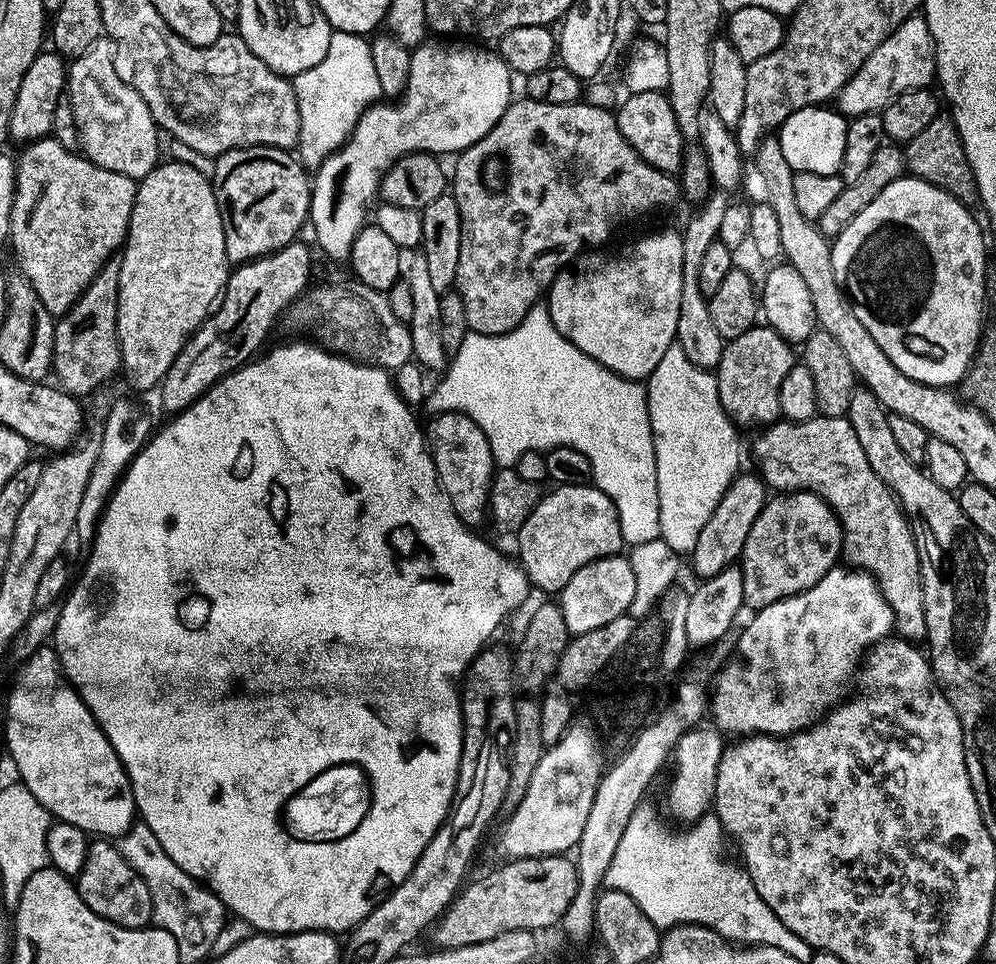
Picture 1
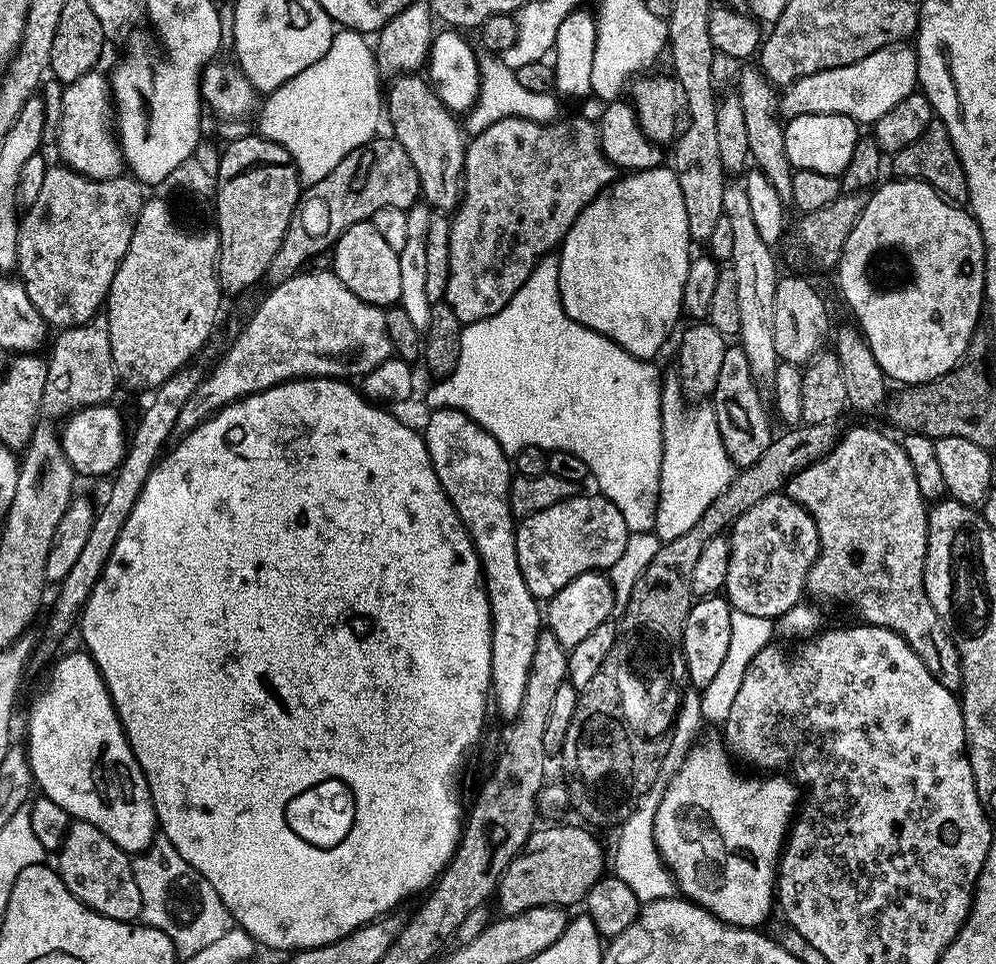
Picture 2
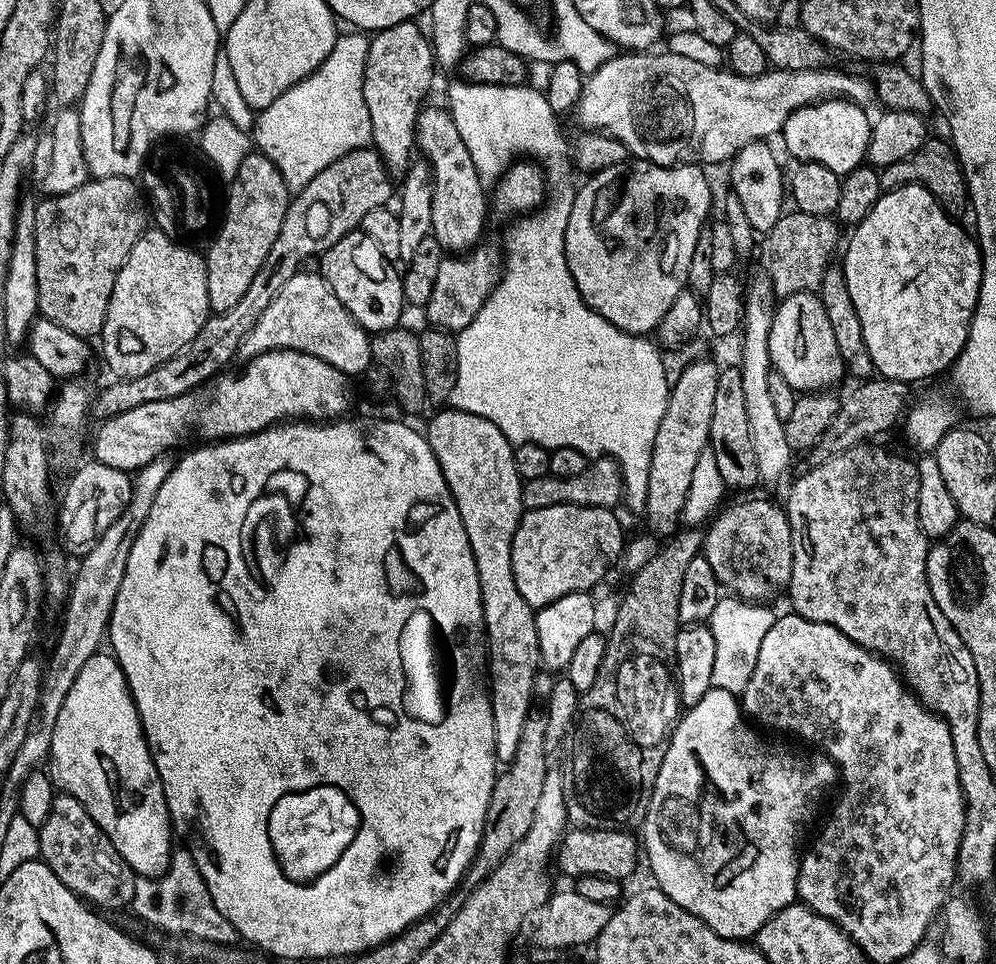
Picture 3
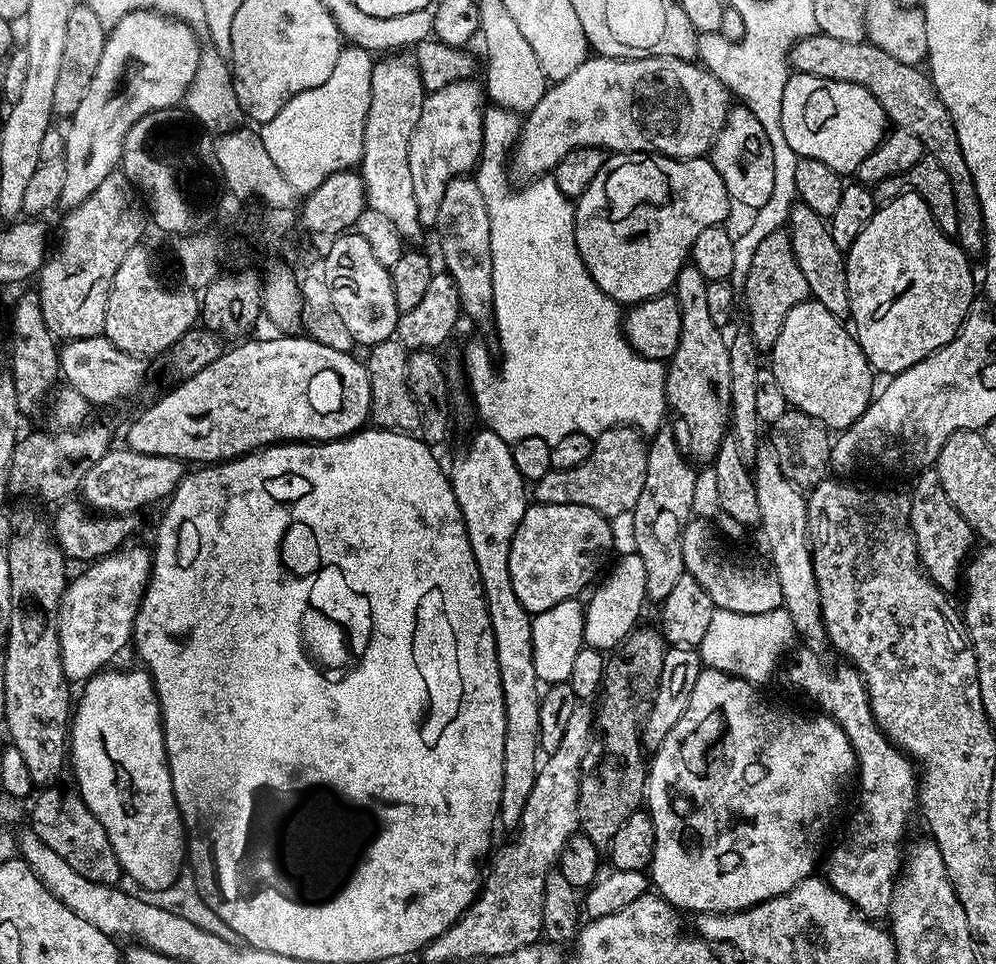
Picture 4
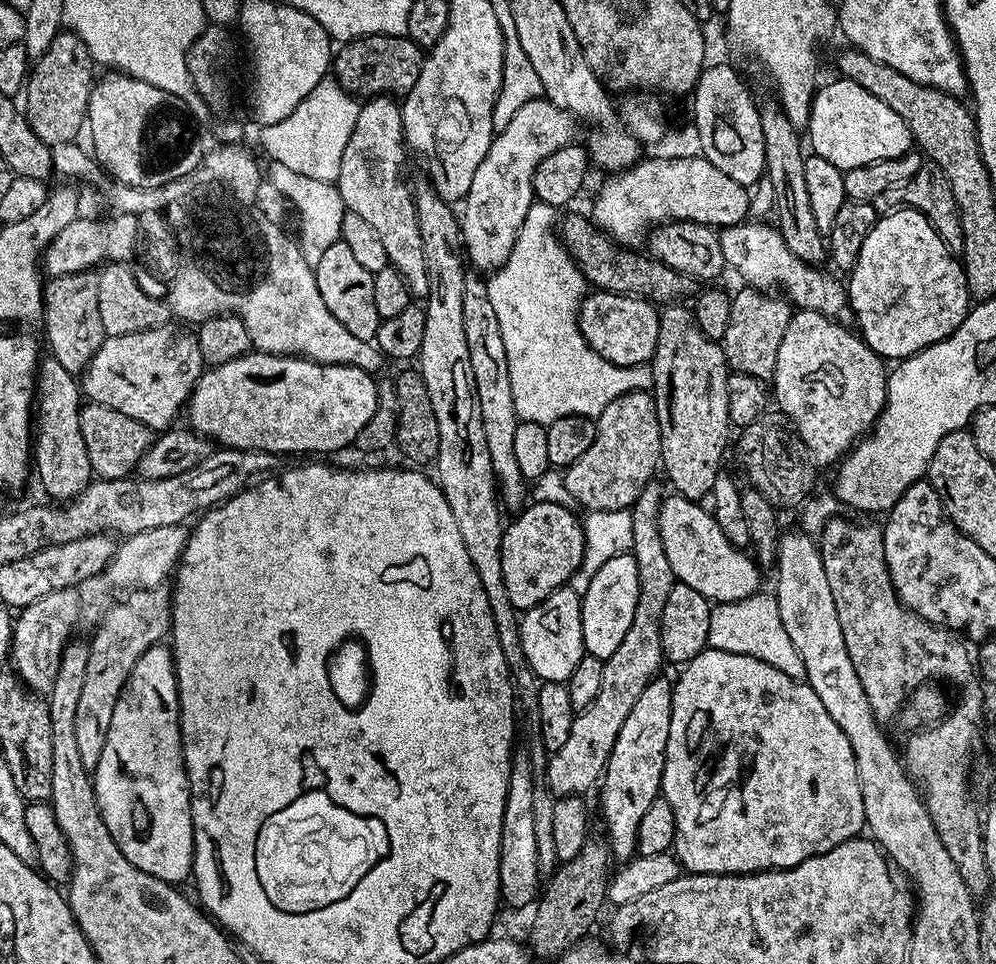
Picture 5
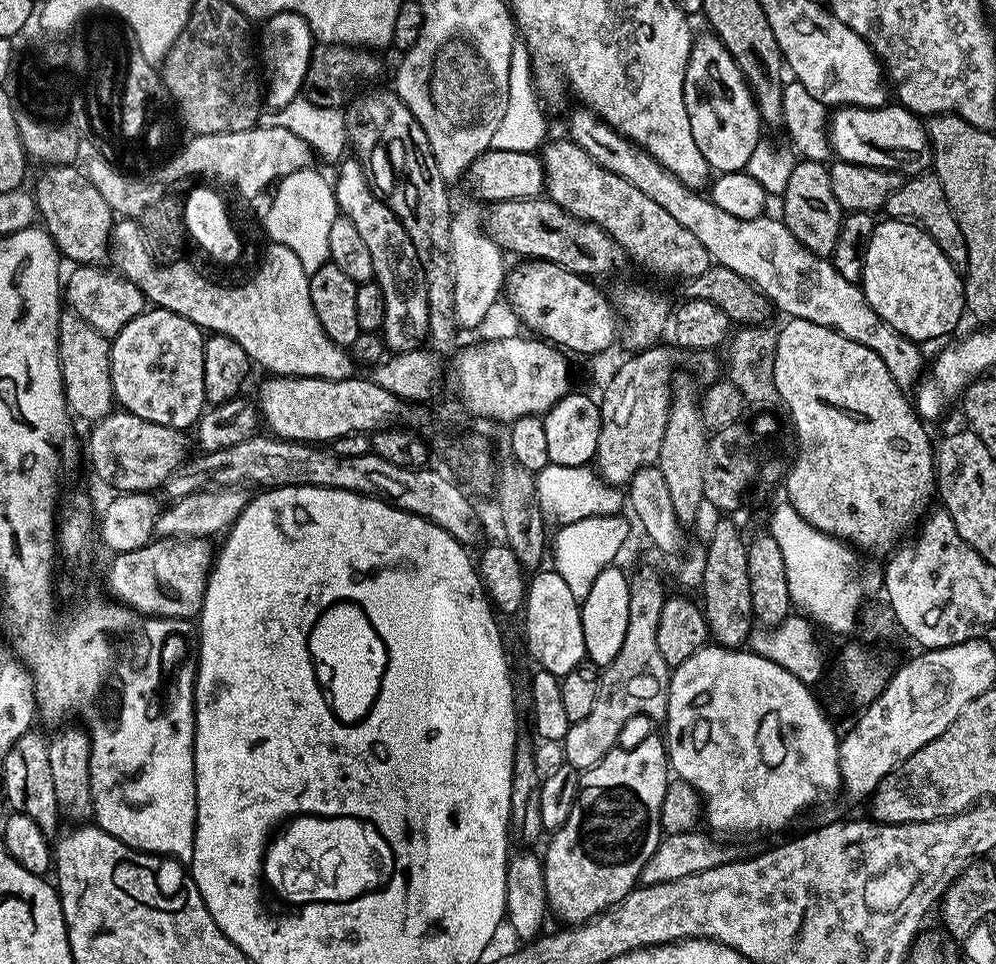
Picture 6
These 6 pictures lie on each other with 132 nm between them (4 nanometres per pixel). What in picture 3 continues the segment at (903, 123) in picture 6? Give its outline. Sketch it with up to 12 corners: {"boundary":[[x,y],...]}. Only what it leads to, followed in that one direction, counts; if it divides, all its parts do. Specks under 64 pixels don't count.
{"boundary":[[849,100],[794,110],[782,129],[800,162],[842,178],[865,163],[872,120]]}

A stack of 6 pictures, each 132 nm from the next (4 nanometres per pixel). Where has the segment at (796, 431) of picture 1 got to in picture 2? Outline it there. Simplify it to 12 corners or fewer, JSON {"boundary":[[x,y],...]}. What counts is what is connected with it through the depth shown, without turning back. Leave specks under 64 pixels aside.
{"boundary":[[847,429],[786,495],[818,526],[813,601],[894,630],[942,686],[929,505],[903,443]]}

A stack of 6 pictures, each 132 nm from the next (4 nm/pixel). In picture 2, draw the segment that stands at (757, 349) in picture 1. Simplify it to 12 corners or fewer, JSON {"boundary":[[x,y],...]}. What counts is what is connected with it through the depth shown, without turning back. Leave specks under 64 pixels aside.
{"boundary":[[738,346],[722,354],[716,409],[737,469],[772,445],[774,420]]}

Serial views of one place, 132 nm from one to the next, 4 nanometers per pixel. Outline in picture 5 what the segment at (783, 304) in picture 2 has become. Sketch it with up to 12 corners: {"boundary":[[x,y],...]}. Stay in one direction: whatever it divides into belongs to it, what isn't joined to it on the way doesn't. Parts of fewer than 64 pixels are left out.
{"boundary":[[796,310],[774,400],[817,465],[871,433],[885,361]]}

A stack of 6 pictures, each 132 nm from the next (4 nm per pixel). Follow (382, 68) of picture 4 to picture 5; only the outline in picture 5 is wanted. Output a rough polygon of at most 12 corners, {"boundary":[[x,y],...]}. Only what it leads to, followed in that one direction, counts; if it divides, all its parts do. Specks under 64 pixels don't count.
{"boundary":[[365,99],[335,186],[413,297],[428,294],[404,114]]}

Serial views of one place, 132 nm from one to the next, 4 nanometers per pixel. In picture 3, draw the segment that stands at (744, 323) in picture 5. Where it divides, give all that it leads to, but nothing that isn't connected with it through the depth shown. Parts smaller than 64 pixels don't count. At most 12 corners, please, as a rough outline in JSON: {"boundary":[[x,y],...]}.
{"boundary":[[788,210],[758,244],[777,297],[816,292],[841,247],[832,216]]}

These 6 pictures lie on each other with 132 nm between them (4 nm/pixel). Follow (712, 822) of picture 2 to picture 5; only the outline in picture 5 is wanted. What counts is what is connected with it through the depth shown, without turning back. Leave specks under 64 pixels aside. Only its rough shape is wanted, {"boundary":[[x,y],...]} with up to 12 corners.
{"boundary":[[705,648],[660,787],[685,873],[793,868],[865,831],[808,683]]}

